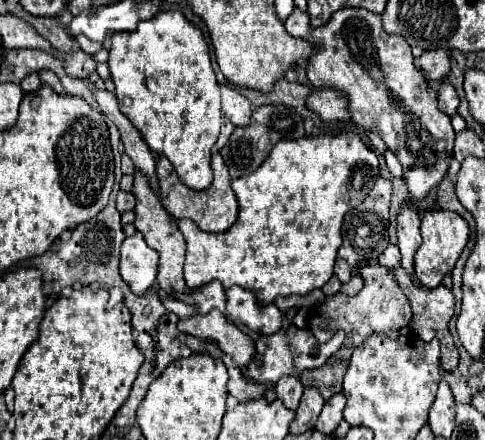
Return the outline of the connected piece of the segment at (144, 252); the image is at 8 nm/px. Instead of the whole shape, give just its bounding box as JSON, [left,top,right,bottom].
[120,232,158,294]

